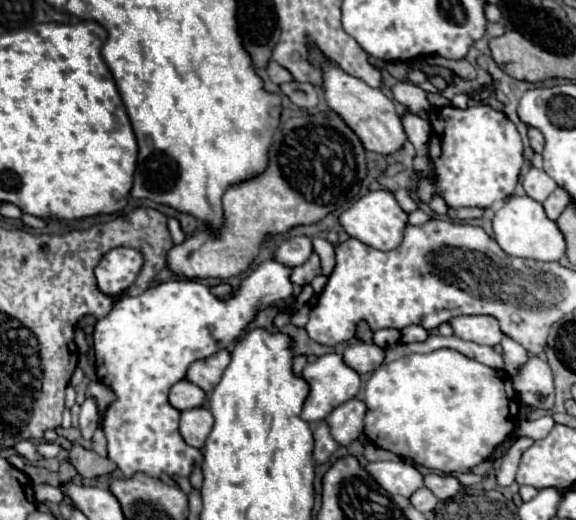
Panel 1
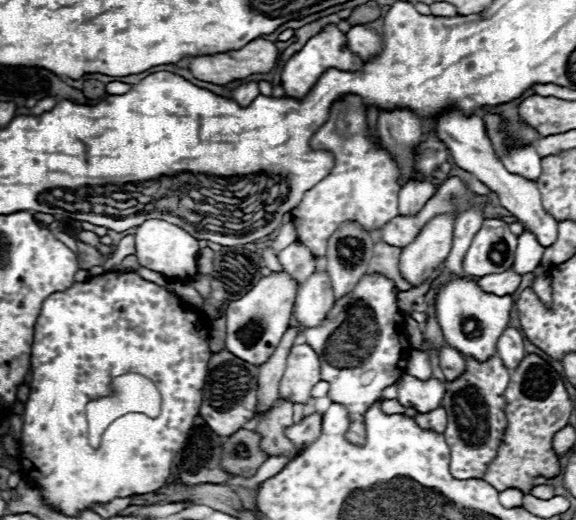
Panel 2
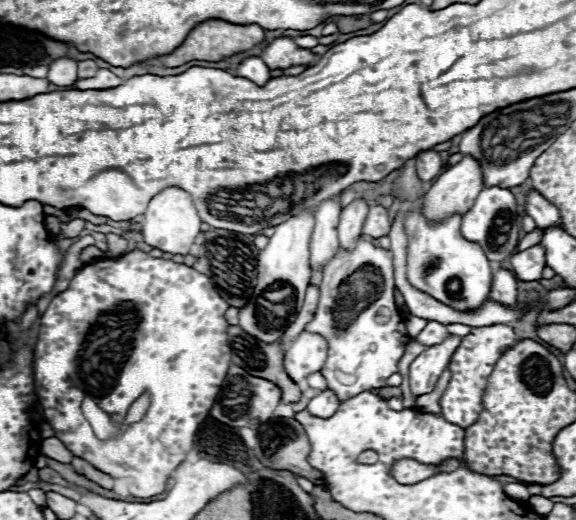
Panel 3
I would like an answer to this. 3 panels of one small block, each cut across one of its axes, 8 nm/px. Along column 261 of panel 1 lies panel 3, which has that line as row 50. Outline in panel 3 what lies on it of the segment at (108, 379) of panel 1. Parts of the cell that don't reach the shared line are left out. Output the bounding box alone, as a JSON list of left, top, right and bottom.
[262,36,322,70]

